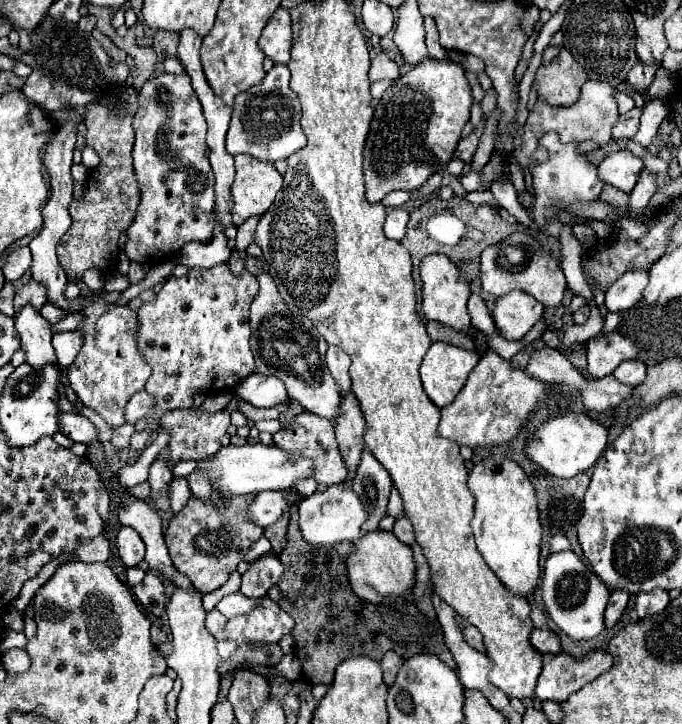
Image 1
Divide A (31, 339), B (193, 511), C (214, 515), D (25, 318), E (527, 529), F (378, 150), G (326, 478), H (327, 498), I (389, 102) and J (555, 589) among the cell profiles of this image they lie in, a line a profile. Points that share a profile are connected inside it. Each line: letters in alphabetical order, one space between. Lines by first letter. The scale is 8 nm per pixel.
A D
B C
E
F I
G
H
J

